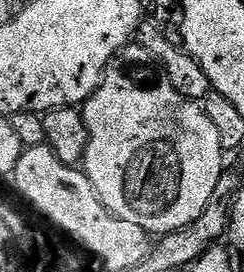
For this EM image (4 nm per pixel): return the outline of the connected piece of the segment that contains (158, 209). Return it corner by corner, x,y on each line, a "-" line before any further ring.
114,67
102,76
99,88
81,107
89,133
82,170
103,204
117,217
133,221
133,225
141,225
141,229
159,237
178,233
201,217
205,205
209,205
209,197
213,197
213,189
217,189
217,181
223,176
225,152
221,137
217,137
217,129
213,129
213,121
209,121
202,106
181,97
165,77
158,83
155,79
143,80
147,75
143,67
135,72

